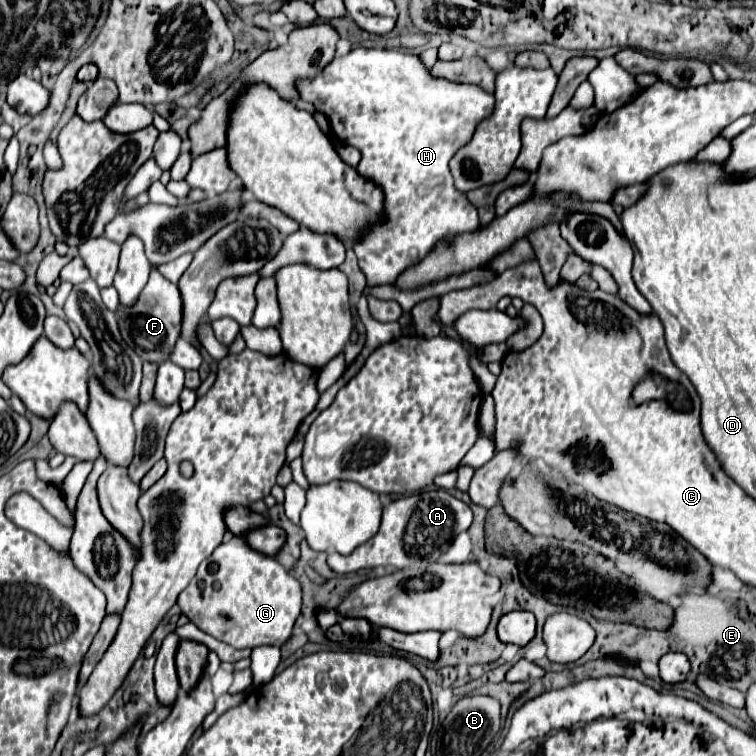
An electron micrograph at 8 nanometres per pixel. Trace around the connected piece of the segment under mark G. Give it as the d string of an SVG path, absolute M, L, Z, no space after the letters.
M232 537L198 567L196 577L180 593L182 613L212 637L234 649L254 649L260 645L284 645L292 637L294 623L302 607L300 583L268 555L252 551L242 537Z

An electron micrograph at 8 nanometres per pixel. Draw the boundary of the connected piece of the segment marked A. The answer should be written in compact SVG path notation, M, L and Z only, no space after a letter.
M444 489L402 497L384 507L380 531L368 543L360 545L348 557L328 553L328 567L334 573L344 575L360 569L374 569L378 565L382 567L392 565L396 569L406 569L424 559L434 561L442 553L446 553L454 537L466 531L470 525L472 525L472 509L464 501L446 493Z

